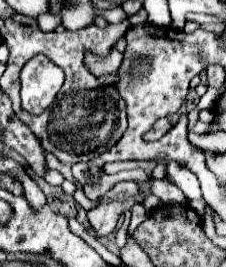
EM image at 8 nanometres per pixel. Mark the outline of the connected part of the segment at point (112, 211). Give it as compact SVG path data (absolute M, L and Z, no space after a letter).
M142 197L136 199L128 199L122 203L102 203L96 209L88 211L88 221L92 225L92 231L96 237L106 237L116 229L116 221L120 217L120 213L124 213L126 209L130 209L136 201L140 201Z

